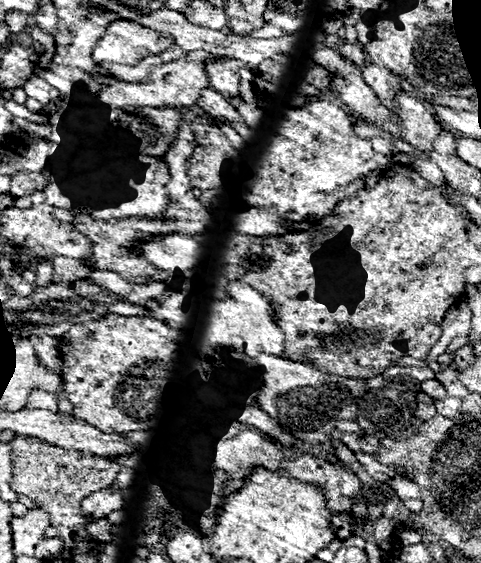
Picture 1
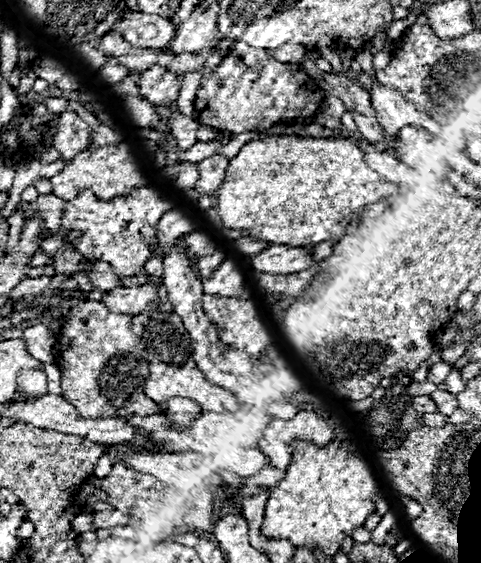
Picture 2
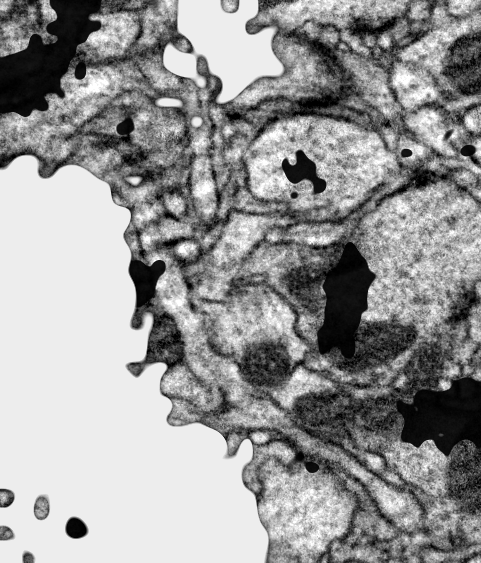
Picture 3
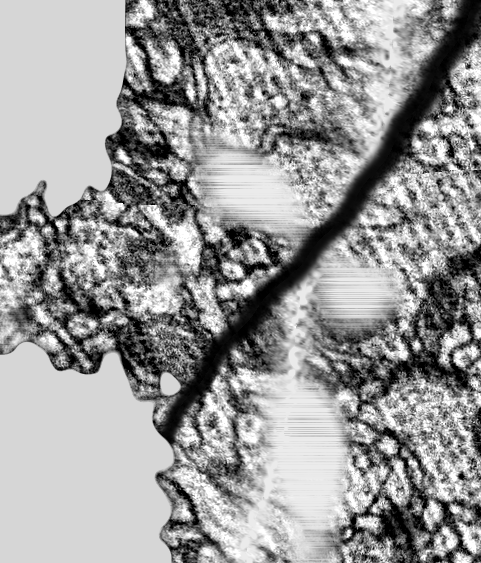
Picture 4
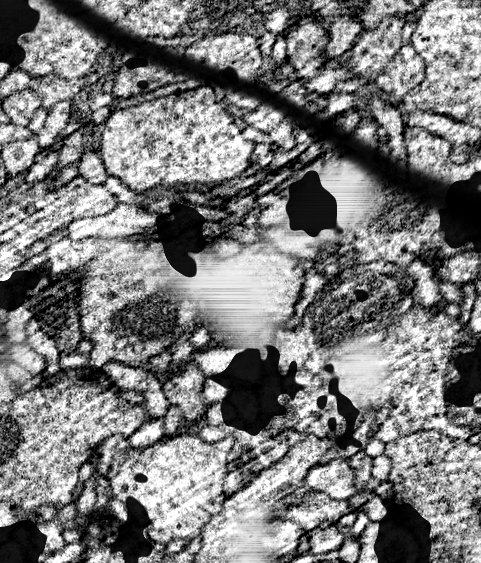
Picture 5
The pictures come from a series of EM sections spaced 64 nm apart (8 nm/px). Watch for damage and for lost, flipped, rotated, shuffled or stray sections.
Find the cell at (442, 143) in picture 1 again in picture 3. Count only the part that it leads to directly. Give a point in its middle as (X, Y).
(458, 136)

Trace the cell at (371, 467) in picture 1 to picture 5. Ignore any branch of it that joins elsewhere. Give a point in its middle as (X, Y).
(150, 431)

